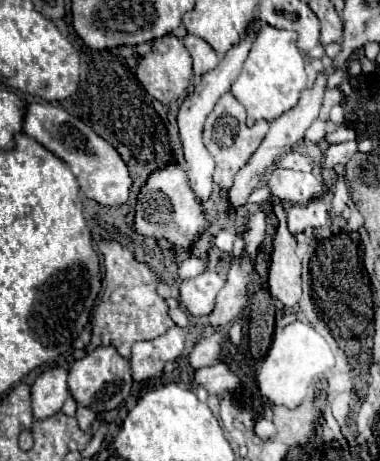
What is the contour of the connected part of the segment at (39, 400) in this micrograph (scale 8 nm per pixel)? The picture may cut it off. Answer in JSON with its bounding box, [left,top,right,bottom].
[31,368,69,420]

